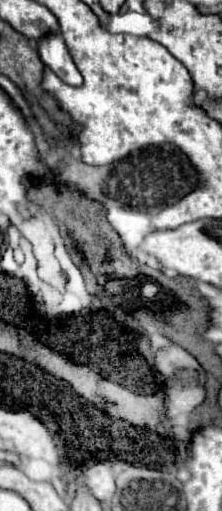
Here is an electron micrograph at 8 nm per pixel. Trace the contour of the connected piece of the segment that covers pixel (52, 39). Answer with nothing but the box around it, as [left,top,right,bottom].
[37,33,81,85]

